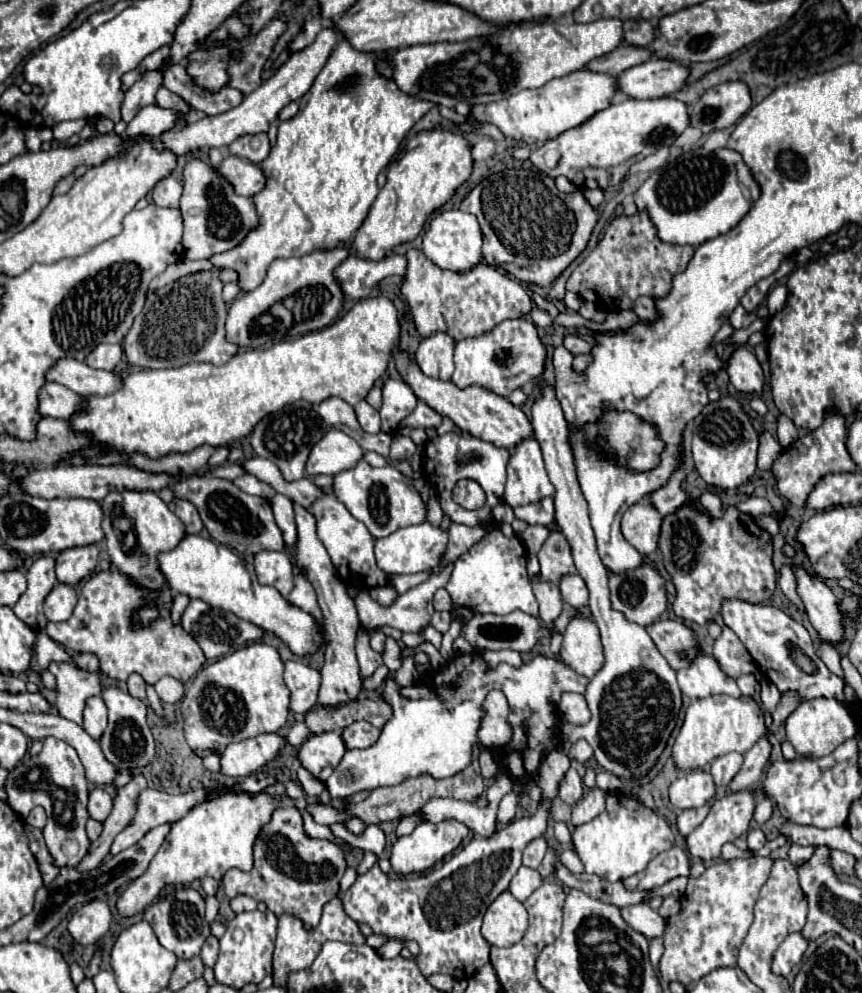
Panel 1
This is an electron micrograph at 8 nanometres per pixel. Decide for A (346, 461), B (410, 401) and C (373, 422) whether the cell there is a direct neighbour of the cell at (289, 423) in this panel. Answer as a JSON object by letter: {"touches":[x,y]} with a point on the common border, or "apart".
{"A":{"touches":[323,435]},"B":{"touches":[385,432]},"C":{"touches":[360,424]}}

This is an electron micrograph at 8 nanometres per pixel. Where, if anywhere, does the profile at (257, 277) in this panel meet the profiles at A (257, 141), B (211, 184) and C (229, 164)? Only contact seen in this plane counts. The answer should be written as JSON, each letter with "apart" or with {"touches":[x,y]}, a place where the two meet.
{"A":{"touches":[266,156]},"B":{"touches":[246,234]},"C":{"touches":[264,182]}}

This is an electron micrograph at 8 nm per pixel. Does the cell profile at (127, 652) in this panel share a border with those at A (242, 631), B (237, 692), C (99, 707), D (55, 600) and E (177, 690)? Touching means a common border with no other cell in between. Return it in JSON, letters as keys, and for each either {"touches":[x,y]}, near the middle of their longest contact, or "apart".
{"A":{"touches":[195,640]},"B":{"touches":[197,673]},"C":"apart","D":{"touches":[72,611]},"E":{"touches":[172,677]}}

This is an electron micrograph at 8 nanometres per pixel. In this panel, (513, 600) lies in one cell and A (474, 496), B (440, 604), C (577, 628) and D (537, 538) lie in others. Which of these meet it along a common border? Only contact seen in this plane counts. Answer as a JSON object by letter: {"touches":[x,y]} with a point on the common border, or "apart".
{"A":"apart","B":{"touches":[449,595]},"C":"apart","D":{"touches":[522,543]}}

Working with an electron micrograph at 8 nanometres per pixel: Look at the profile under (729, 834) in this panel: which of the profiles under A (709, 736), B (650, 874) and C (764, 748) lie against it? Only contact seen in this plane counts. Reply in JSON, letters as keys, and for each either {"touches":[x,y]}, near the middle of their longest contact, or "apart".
{"A":"apart","B":{"touches":[687,852]},"C":{"touches":[737,791]}}

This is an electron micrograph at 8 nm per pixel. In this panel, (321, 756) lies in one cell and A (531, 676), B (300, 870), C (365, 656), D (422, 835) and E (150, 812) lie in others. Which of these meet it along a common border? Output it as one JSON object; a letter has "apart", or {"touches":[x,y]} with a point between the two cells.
{"A":{"touches":[336,766]},"B":"apart","C":"apart","D":"apart","E":"apart"}

